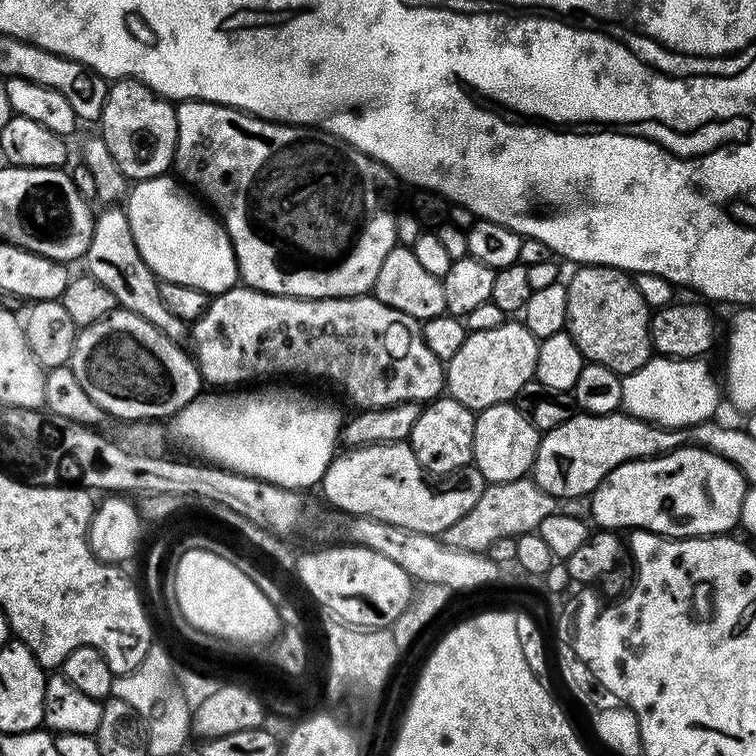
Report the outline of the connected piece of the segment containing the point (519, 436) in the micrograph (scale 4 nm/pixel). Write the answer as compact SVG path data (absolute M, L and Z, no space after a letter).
M515 403L495 404L479 409L474 426L473 454L471 463L488 484L501 484L523 480L532 471L536 447L541 433L527 420Z

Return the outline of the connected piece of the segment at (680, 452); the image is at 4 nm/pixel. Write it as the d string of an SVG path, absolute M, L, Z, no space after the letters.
M681 446L661 456L628 458L617 468L610 470L606 478L590 494L592 500L591 523L600 530L643 530L655 532L665 538L689 536L722 536L740 524L742 502L750 485L744 475L726 458L703 446Z

